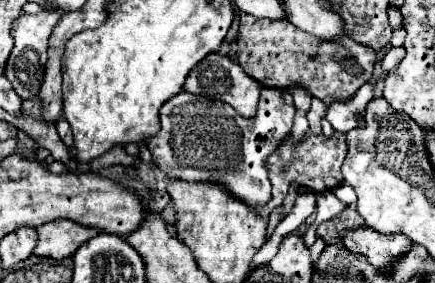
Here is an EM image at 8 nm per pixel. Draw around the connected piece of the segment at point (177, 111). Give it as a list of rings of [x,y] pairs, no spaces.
[[[263,89],[257,115],[243,119],[223,101],[181,91],[161,107],[159,135],[155,135],[155,139],[147,139],[155,165],[171,179],[219,185],[247,207],[261,211],[271,201],[267,159],[287,137],[295,115],[295,107],[285,105],[281,95],[283,91]]]

